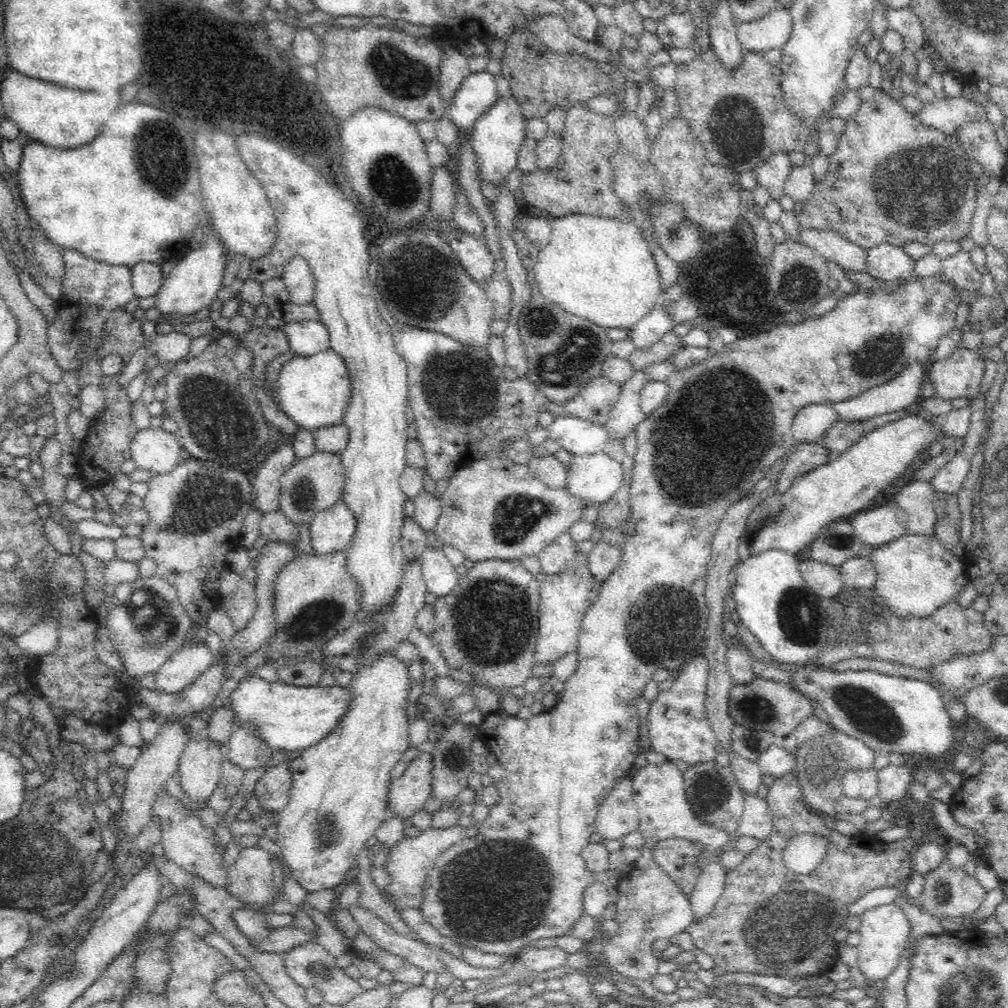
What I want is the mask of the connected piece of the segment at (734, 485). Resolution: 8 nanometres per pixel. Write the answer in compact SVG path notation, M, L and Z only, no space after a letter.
M935 275L927 278L910 276L895 284L894 289L888 289L888 292L881 288L855 288L853 294L847 294L830 312L820 318L811 315L799 324L791 326L780 324L778 328L766 334L737 339L732 346L723 347L706 360L683 371L674 372L665 380L669 391L664 404L654 410L635 432L637 452L633 456L633 484L630 485L629 492L630 523L633 532L630 536L624 537L620 545L621 560L618 567L608 578L601 581L597 597L581 622L575 650L578 664L574 674L565 682L564 689L558 695L554 705L540 715L532 715L530 719L524 720L503 712L496 712L485 717L478 726L478 739L484 742L484 745L496 755L496 759L506 769L503 777L495 781L500 792L500 804L490 809L490 816L479 824L479 833L476 838L469 838L468 835L466 840L447 848L438 856L432 870L427 874L418 911L422 913L422 917L428 924L440 931L440 934L460 946L480 950L484 954L512 954L515 958L524 946L531 945L537 940L554 939L556 936L570 934L571 928L583 914L584 892L594 882L594 876L588 872L581 852L591 844L590 838L596 832L596 818L602 804L610 798L612 790L629 776L636 757L643 752L640 747L640 720L636 709L638 700L643 697L642 691L646 688L646 684L653 680L655 672L660 668L669 670L671 674L672 671L682 668L690 659L702 654L708 614L705 601L706 569L710 564L711 548L716 531L726 516L727 510L739 500L746 498L760 480L766 479L774 462L780 456L788 455L796 445L792 438L791 427L796 414L802 408L810 404L833 405L845 402L865 393L869 388L886 384L912 363L918 363L922 365L922 368L927 369L930 364L938 360L931 357L939 348L942 338L956 330L956 313L959 305L963 303L963 298L955 288L948 285L948 282Z

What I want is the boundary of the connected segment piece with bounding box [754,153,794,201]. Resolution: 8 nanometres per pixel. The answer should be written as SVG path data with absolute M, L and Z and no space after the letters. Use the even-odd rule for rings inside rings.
M776 153L754 171L759 185L766 188L770 199L778 201L785 194L785 182L793 166L786 153Z

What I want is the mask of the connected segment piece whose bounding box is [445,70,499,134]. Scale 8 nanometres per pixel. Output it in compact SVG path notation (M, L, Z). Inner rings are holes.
M487 71L471 72L460 84L452 100L445 104L446 117L454 123L458 134L463 134L473 126L482 112L486 112L499 94L495 78Z

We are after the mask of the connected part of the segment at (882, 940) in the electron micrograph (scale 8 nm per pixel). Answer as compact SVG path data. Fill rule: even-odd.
M888 904L882 908L872 908L861 914L853 926L861 934L857 947L857 966L870 986L883 982L898 966L909 944L910 923L904 912L896 904Z

